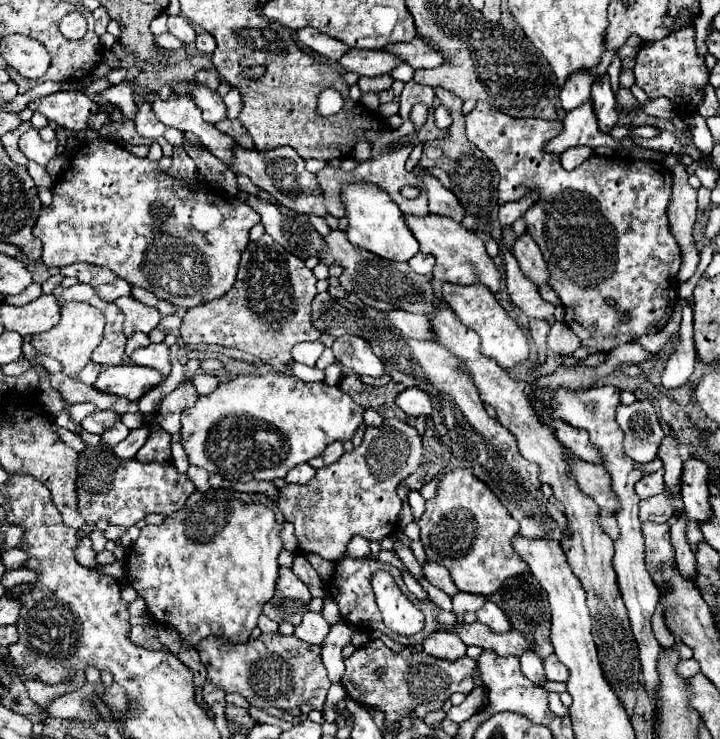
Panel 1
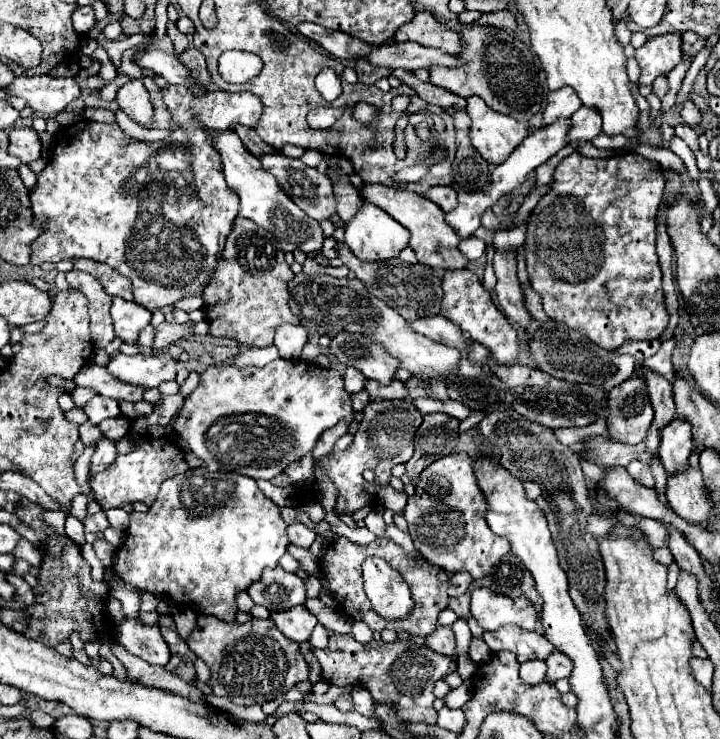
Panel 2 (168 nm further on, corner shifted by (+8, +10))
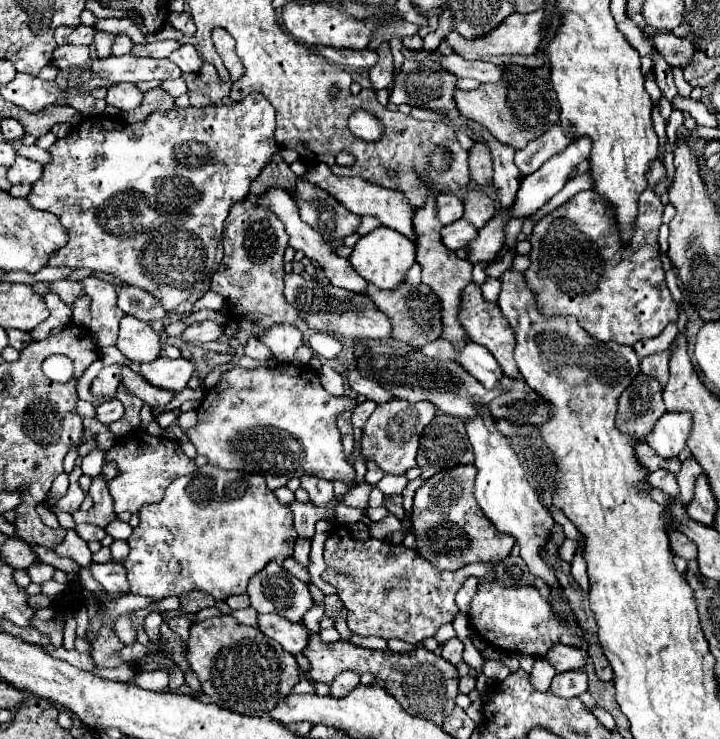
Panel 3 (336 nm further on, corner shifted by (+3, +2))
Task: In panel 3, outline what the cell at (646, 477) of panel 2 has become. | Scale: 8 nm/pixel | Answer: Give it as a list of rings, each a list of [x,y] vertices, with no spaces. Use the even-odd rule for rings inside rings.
[[[656,470],[656,472],[650,472],[650,474],[648,474],[648,484],[650,484],[652,488],[662,490],[662,492],[668,494],[668,496],[678,496],[674,474],[668,472],[668,470]]]

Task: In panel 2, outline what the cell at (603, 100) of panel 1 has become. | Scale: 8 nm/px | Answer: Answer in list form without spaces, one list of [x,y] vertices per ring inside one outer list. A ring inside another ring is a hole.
[[[581,106],[571,116],[571,132],[567,134],[567,144],[573,142],[589,142],[597,134],[601,134],[601,118],[595,114],[595,110]]]

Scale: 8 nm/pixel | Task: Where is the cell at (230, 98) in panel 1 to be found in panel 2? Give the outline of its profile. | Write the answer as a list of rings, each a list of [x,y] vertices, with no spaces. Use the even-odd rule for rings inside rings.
[[[185,86],[165,88],[163,102],[181,134],[191,134],[191,142],[183,142],[183,148],[173,154],[175,170],[165,170],[161,164],[157,166],[157,162],[161,162],[159,154],[163,148],[159,142],[149,144],[135,140],[127,136],[117,122],[101,124],[79,120],[55,134],[53,156],[43,172],[37,174],[37,184],[31,190],[35,222],[45,230],[45,234],[33,242],[31,264],[41,266],[43,262],[61,262],[65,258],[91,258],[105,262],[133,282],[135,302],[147,310],[173,306],[181,298],[203,292],[203,286],[207,286],[207,278],[211,278],[211,270],[215,270],[221,258],[225,238],[239,212],[239,196],[225,182],[219,152],[215,150],[213,138],[207,130],[233,130],[235,124],[255,128],[263,114],[263,102],[251,92],[231,94],[223,90],[207,92],[203,98],[195,98],[195,94],[191,94]]]

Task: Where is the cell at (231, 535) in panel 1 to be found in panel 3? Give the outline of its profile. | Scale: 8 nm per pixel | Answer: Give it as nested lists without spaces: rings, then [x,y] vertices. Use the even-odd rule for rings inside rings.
[[[206,464],[190,476],[176,478],[168,486],[162,502],[144,506],[144,510],[140,510],[140,524],[132,530],[128,544],[130,554],[124,560],[124,568],[134,594],[162,600],[168,596],[182,596],[186,592],[200,590],[214,596],[214,600],[226,600],[228,596],[244,594],[252,574],[264,570],[268,562],[282,564],[288,556],[292,556],[296,530],[290,508],[276,500],[272,490],[266,488],[262,476],[220,470],[212,464]]]

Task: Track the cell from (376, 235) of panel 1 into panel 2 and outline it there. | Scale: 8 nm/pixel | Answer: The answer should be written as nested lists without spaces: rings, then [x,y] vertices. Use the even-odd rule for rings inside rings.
[[[365,202],[363,208],[357,212],[357,216],[347,224],[345,244],[363,262],[391,260],[391,258],[397,258],[399,252],[409,246],[409,230],[399,226],[399,222],[395,222],[385,210]]]

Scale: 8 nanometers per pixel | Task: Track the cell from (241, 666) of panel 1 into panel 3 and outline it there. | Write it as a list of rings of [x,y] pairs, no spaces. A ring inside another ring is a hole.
[[[216,616],[206,622],[194,624],[190,628],[190,638],[186,646],[188,646],[188,664],[198,674],[202,690],[210,698],[210,702],[238,714],[262,716],[264,712],[280,704],[290,694],[290,690],[300,682],[300,668],[292,654],[288,654],[276,640],[272,642],[272,638],[264,636],[258,628],[238,624],[232,616]]]

